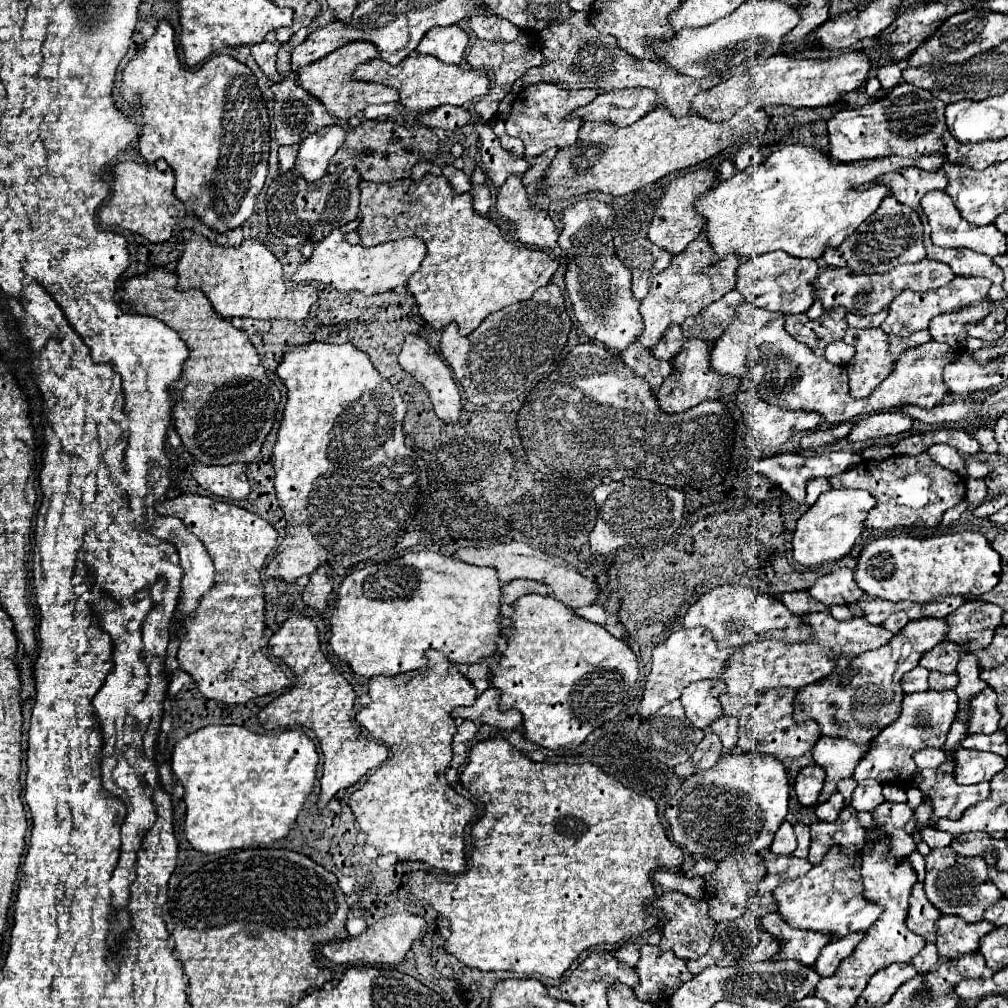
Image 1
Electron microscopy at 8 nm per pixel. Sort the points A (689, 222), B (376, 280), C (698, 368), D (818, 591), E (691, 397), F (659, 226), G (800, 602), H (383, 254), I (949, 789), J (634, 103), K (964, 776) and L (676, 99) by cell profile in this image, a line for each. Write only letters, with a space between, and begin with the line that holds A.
A F
B H
C E
D
G
I
J
K
L

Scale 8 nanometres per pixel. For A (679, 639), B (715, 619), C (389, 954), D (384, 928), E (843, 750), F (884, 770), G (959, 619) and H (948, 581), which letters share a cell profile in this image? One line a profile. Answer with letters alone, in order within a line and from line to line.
A
B
C D
E
F
G
H

